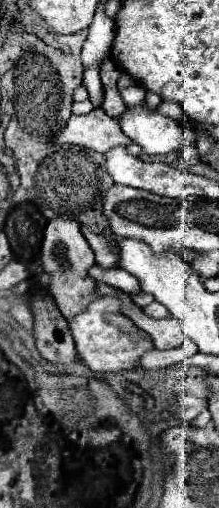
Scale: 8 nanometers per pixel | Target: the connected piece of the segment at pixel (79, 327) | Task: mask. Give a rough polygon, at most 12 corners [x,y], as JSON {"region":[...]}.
{"region":[[99,297],[69,321],[77,355],[95,373],[139,369],[153,339],[133,341],[105,319],[123,313]]}

